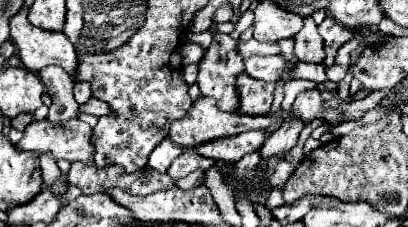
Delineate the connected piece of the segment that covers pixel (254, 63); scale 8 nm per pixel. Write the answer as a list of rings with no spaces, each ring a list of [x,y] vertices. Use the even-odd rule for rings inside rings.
[[[281,55],[271,57],[249,57],[245,59],[247,75],[255,79],[263,79],[267,83],[275,83],[279,75],[285,71],[285,59]]]

